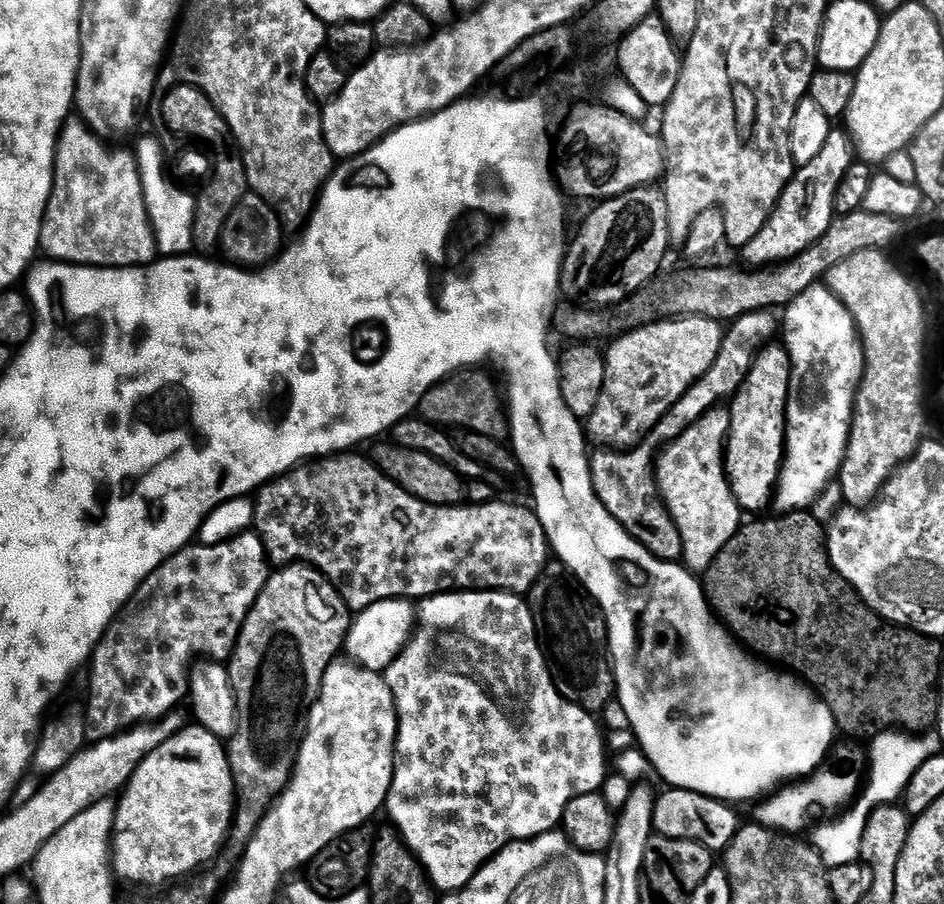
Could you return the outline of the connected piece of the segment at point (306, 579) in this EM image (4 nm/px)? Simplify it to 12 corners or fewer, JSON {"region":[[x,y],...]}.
{"region":[[319,570],[273,571],[227,665],[228,765],[250,839],[353,613]]}

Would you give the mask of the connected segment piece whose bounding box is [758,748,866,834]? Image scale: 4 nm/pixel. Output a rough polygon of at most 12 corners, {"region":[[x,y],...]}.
{"region":[[840,748],[840,764],[789,783],[760,808],[759,823],[785,834],[843,809],[862,788],[866,756]]}

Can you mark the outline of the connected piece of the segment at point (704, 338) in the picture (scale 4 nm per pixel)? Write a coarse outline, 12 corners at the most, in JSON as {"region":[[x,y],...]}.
{"region":[[718,320],[636,326],[606,348],[591,443],[639,444],[720,349]]}

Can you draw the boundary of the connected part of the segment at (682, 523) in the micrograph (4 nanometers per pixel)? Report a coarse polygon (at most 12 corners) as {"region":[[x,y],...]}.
{"region":[[729,409],[654,461],[660,499],[702,574],[742,526],[724,470]]}

